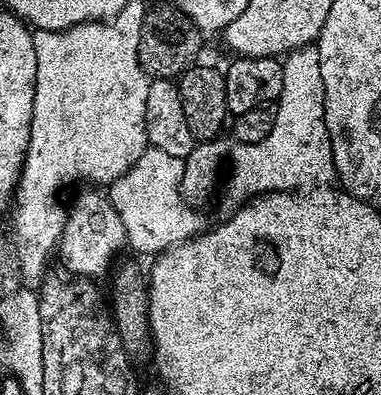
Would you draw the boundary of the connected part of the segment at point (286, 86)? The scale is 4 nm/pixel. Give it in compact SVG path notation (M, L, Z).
M315 46L305 48L297 48L294 52L288 52L282 61L283 66L283 93L279 95L277 103L274 105L275 121L273 122L273 130L269 130L269 138L261 138L261 142L257 142L259 148L242 148L239 144L239 152L235 154L235 192L239 192L239 196L243 196L246 201L253 196L258 196L264 192L294 192L296 190L306 189L308 186L318 185L320 182L327 182L335 176L335 163L333 162L333 150L329 142L329 130L325 126L325 82L321 82L321 58L319 57L319 49Z

